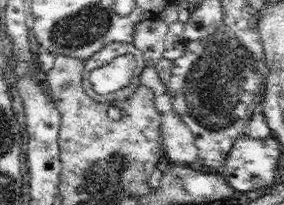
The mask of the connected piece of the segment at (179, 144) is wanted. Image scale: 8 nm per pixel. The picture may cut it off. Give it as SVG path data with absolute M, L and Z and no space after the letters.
M174 110L161 115L161 142L166 164L188 165L199 158L194 135Z

